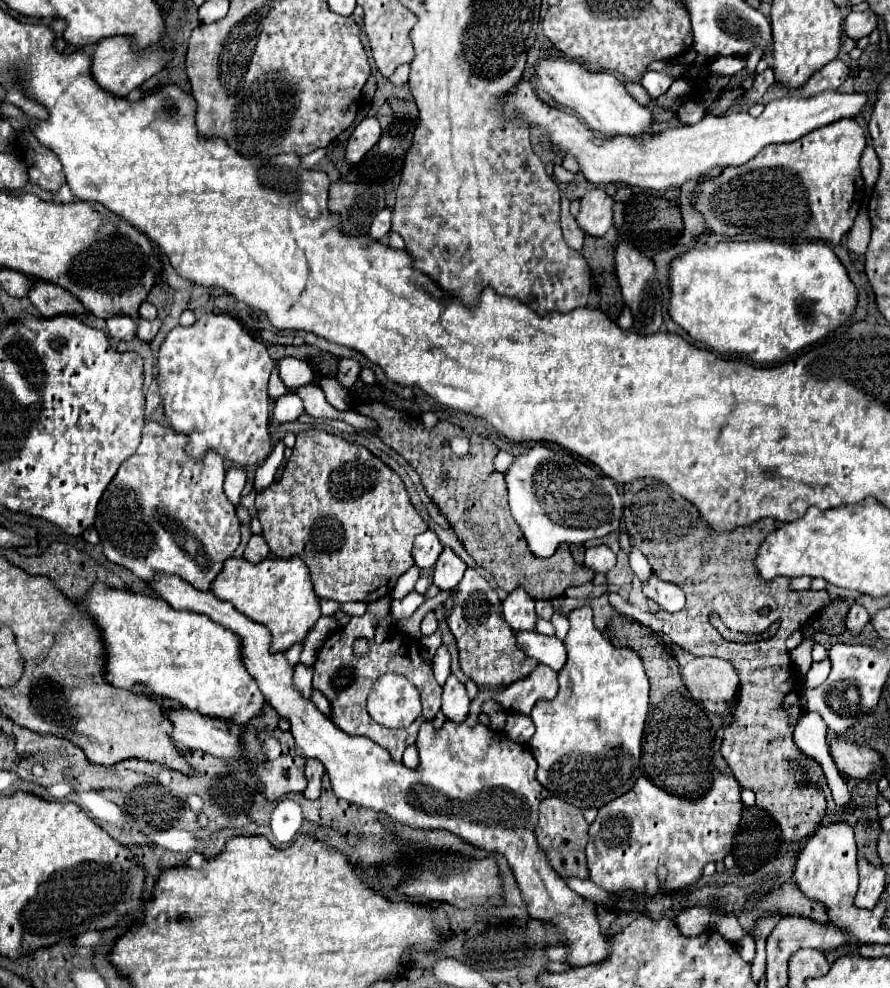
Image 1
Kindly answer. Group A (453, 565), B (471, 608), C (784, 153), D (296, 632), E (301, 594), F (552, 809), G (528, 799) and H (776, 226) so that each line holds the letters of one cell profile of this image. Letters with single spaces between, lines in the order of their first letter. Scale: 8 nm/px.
A
B
C H
D E
F
G

